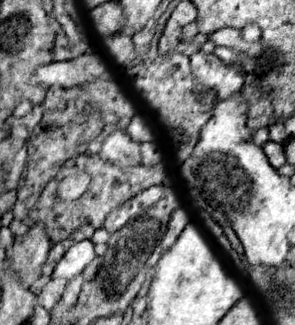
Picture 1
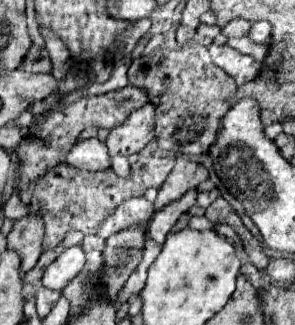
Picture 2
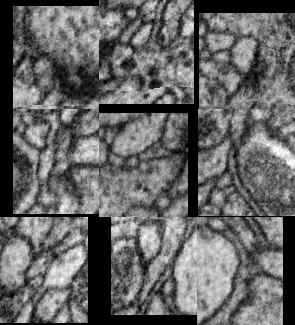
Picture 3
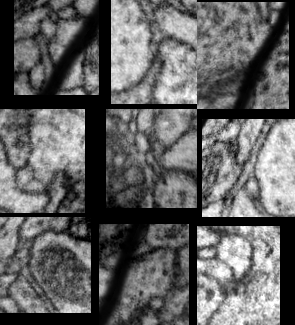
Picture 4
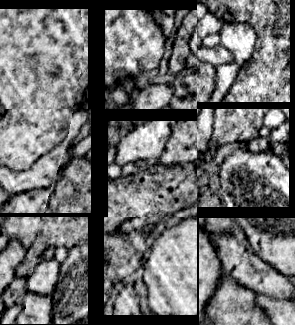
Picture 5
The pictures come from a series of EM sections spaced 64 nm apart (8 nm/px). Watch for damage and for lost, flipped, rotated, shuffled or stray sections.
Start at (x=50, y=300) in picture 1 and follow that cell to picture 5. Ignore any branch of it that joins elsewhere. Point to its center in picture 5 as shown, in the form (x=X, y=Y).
(x=33, y=313)

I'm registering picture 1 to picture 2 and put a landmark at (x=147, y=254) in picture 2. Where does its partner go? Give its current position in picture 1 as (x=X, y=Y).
(x=161, y=246)

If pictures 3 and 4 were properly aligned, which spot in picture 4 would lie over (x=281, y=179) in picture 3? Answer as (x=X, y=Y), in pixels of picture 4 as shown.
(x=66, y=265)

